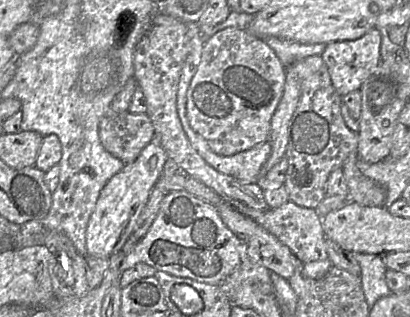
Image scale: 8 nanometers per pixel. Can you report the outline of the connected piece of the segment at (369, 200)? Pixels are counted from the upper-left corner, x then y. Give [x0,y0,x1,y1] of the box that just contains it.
[341,153,387,207]

